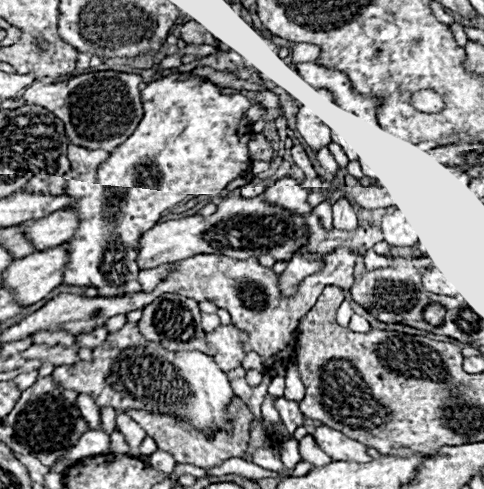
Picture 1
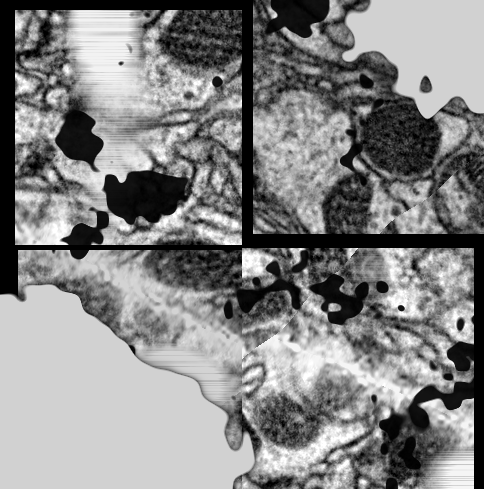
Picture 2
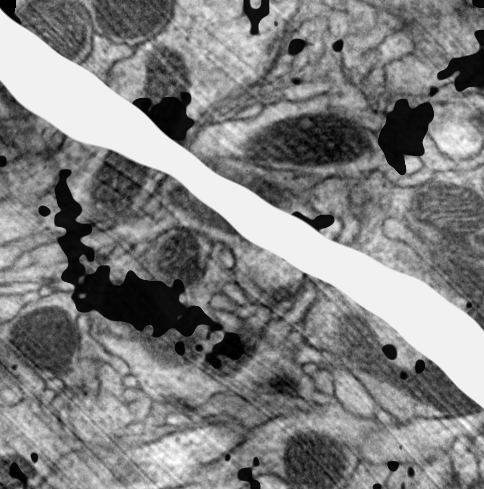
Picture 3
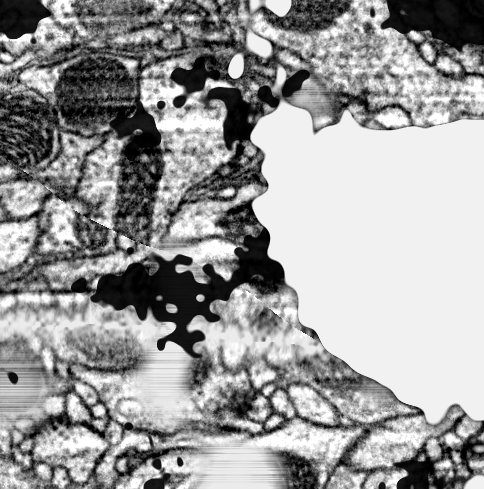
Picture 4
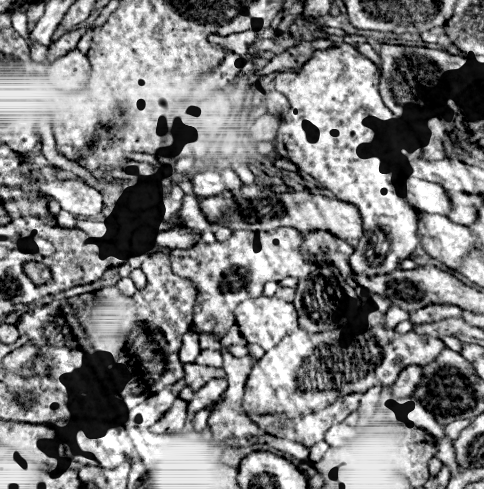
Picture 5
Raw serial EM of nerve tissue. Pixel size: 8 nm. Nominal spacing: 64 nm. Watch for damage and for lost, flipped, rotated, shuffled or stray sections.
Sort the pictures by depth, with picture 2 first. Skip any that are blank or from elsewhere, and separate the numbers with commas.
2, 3, 4, 1, 5

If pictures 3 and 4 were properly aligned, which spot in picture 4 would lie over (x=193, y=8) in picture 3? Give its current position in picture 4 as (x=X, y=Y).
(x=160, y=90)

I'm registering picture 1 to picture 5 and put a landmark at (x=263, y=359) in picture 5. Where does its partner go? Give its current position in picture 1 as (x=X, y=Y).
(x=231, y=385)

